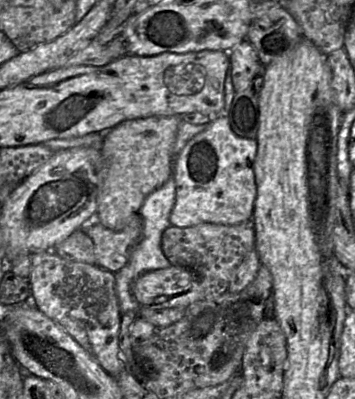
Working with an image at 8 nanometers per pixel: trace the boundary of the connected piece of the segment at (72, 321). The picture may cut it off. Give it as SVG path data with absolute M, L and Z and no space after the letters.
M52 251L32 255L30 303L62 327L113 378L125 369L120 351L121 312L115 275L99 266L61 258Z

